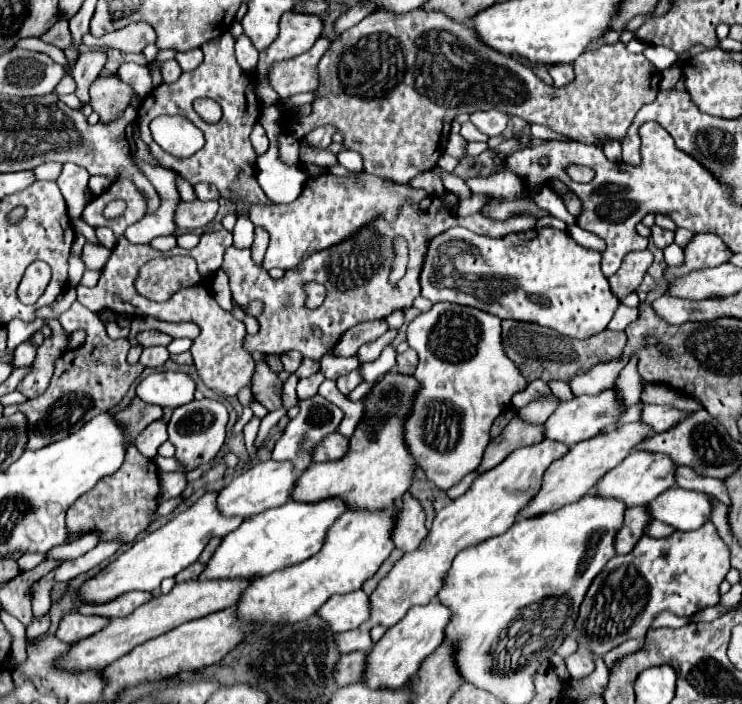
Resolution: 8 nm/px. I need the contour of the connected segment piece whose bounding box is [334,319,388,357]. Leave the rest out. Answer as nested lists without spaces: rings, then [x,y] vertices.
[[[380,319],[380,321],[366,321],[366,323],[360,323],[360,325],[348,329],[342,335],[342,339],[338,341],[338,345],[334,347],[334,355],[342,355],[342,357],[356,355],[360,345],[376,341],[382,333],[386,333],[386,329],[388,329],[388,323],[384,319]]]

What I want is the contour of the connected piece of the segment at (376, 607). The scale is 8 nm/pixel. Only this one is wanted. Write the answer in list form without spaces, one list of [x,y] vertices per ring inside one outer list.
[[[546,439],[532,447],[516,449],[500,465],[482,473],[480,479],[476,479],[476,483],[472,483],[472,487],[462,497],[454,499],[436,515],[432,529],[422,545],[412,553],[404,553],[394,563],[390,573],[378,583],[378,587],[370,595],[370,619],[358,629],[336,633],[338,651],[342,655],[352,651],[368,651],[372,647],[372,627],[381,625],[390,628],[406,615],[410,607],[430,603],[430,599],[434,599],[438,589],[442,587],[442,579],[454,557],[462,549],[474,547],[494,535],[502,535],[516,521],[516,513],[538,493],[542,473],[548,469],[548,465],[554,459],[562,457],[566,451],[568,447],[564,443]]]

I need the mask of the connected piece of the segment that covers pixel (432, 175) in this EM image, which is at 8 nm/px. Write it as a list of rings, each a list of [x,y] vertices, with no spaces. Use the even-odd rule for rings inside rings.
[[[436,167],[432,171],[424,171],[422,175],[416,175],[408,181],[408,185],[412,189],[424,189],[428,191],[430,195],[442,195],[444,193],[444,185],[442,185],[442,179],[440,175],[436,173]]]

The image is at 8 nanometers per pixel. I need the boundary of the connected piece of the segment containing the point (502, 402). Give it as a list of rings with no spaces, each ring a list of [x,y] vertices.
[[[436,303],[430,311],[420,313],[408,325],[408,345],[416,349],[420,357],[418,369],[414,373],[414,379],[418,379],[420,387],[414,395],[412,411],[404,421],[404,443],[426,477],[438,489],[448,491],[466,473],[472,473],[480,465],[482,453],[490,441],[488,431],[492,421],[510,407],[510,397],[516,391],[522,391],[526,381],[518,367],[504,355],[500,341],[500,319],[480,309],[454,303]]]

